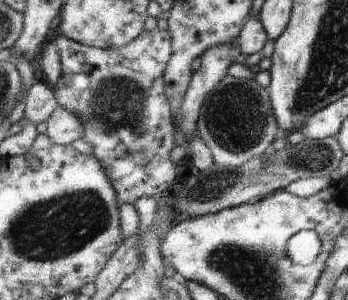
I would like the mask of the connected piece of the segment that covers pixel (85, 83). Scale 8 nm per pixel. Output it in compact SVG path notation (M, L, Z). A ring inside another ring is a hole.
M169 30L143 32L135 41L119 49L103 49L81 45L70 37L59 34L55 45L59 49L63 77L54 85L58 107L63 107L79 121L85 129L84 141L93 147L93 155L103 162L107 177L111 178L119 194L120 205L141 201L143 197L154 197L171 192L171 187L181 175L182 167L175 145L175 120L171 113L170 98L166 94L166 71L174 55Z

